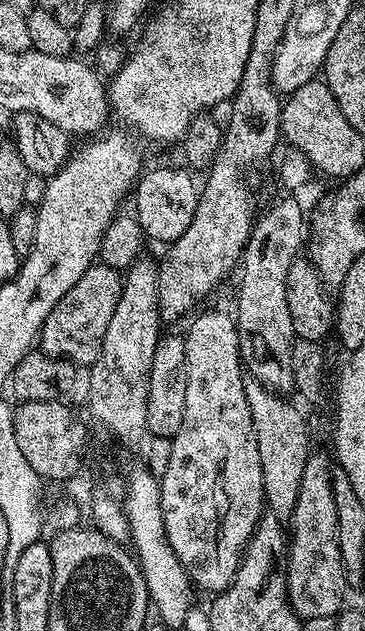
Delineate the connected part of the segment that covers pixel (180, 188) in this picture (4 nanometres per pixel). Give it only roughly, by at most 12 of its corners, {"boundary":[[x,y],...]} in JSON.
{"boundary":[[146,168],[131,194],[150,242],[191,227],[199,192],[188,168]]}

